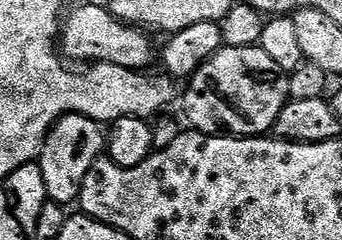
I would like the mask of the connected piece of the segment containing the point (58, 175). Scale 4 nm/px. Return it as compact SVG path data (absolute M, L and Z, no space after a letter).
M66 114L60 118L48 132L43 151L37 159L41 176L45 176L48 199L58 202L64 208L70 207L70 202L78 203L85 176L89 176L89 168L93 168L93 164L104 157L104 154L105 130L97 120L80 114Z

